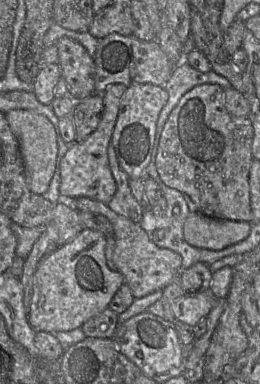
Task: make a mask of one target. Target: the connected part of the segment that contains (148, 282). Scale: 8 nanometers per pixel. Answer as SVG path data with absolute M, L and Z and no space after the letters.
M81 197L65 201L77 212L88 211L102 215L109 220L113 226L115 237L115 248L112 256L113 266L122 274L124 283L130 288L134 299L141 299L156 291L162 291L180 273L181 256L169 249L157 247L140 224L115 213L108 205L93 199Z

